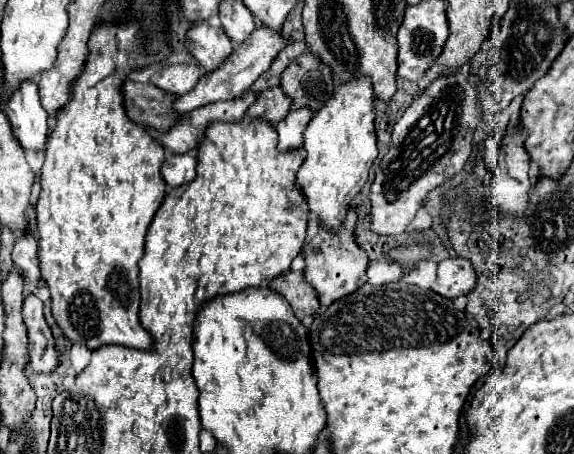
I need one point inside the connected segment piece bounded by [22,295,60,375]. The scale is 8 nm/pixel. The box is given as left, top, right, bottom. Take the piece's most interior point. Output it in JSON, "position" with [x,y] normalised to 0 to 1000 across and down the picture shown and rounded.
{"position":[75,789]}

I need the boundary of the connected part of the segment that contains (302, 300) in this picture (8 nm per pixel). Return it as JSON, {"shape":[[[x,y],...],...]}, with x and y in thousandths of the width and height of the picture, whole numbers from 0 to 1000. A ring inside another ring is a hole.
{"shape":[[[502,597],[502,601],[474,615],[470,637],[488,645],[509,672],[519,703],[530,703],[533,694],[547,694],[557,676],[551,637],[530,619],[526,601]]]}

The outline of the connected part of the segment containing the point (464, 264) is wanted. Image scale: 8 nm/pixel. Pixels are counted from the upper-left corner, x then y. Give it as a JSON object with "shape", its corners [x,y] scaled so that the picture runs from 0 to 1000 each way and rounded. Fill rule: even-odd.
{"shape":[[[780,566],[763,579],[763,610],[753,628],[753,641],[770,654],[794,659],[798,650],[812,650],[829,628],[829,601],[822,579],[808,566]]]}

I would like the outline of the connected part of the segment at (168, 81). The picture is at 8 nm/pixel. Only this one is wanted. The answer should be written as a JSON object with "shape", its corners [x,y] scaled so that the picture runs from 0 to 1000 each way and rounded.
{"shape":[[[321,139],[321,143],[286,148],[275,165],[265,165],[261,178],[293,205],[321,209],[348,178],[348,170],[352,170],[352,152],[345,143]]]}

